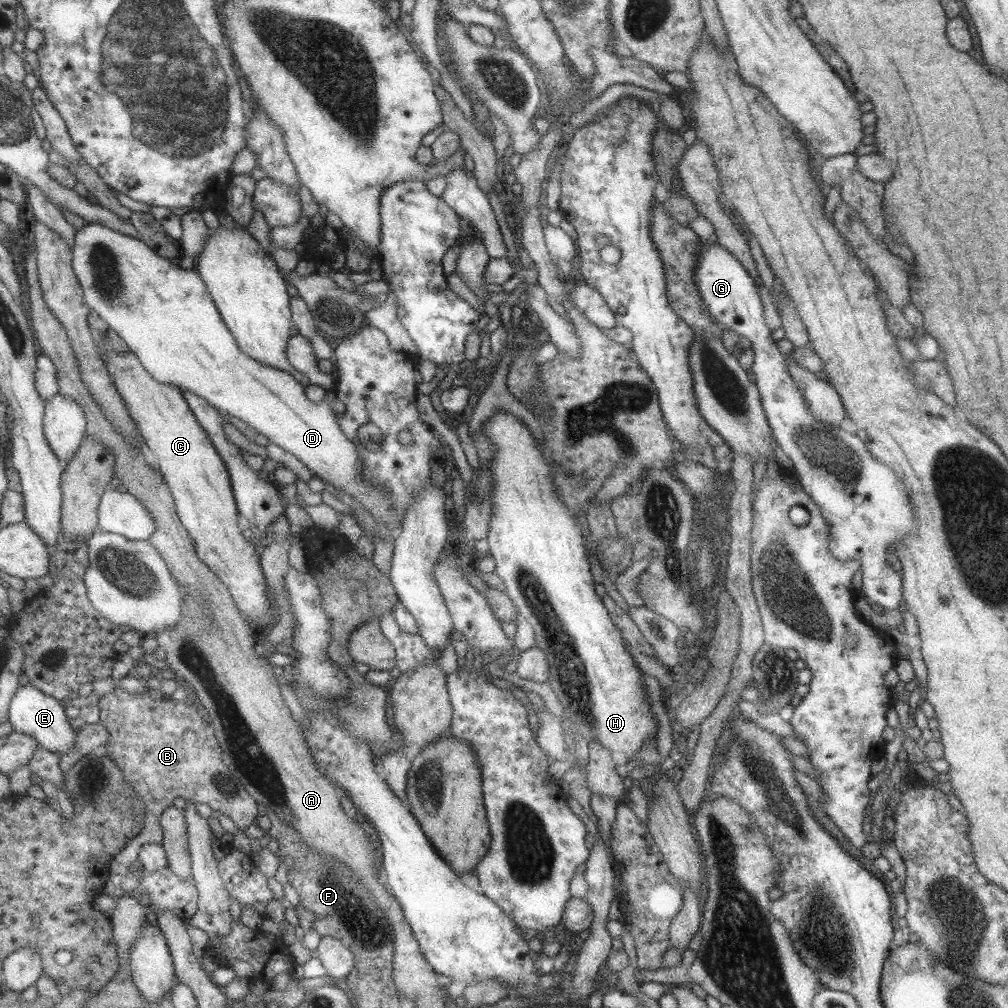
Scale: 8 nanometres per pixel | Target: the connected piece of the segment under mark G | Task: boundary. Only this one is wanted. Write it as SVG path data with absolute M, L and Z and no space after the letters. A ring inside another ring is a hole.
M699 240L699 257L695 261L693 271L693 284L697 288L701 300L705 303L710 315L725 328L733 330L739 337L747 339L752 344L754 361L750 366L755 376L754 385L758 390L762 412L767 419L774 440L793 462L791 468L795 472L797 482L803 492L809 495L820 508L820 516L827 525L828 551L837 560L858 560L862 574L861 592L866 600L879 604L886 610L902 609L902 576L887 564L888 546L894 546L912 532L913 511L908 499L908 493L903 488L903 482L886 465L880 463L870 455L856 434L843 431L837 425L828 425L817 420L810 412L803 398L802 392L797 388L795 381L786 369L786 360L777 350L776 342L771 339L771 332L764 321L763 307L757 294L753 278L747 273L731 253L725 251L717 240L706 243Z

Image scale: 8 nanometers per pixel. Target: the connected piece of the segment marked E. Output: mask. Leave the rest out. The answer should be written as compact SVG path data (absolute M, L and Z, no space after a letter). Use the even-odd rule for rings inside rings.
M35 685L22 686L15 695L10 709L10 723L12 731L33 737L43 750L67 755L75 747L78 739L78 731L73 728L71 719L67 716L67 710L59 700L47 695Z

